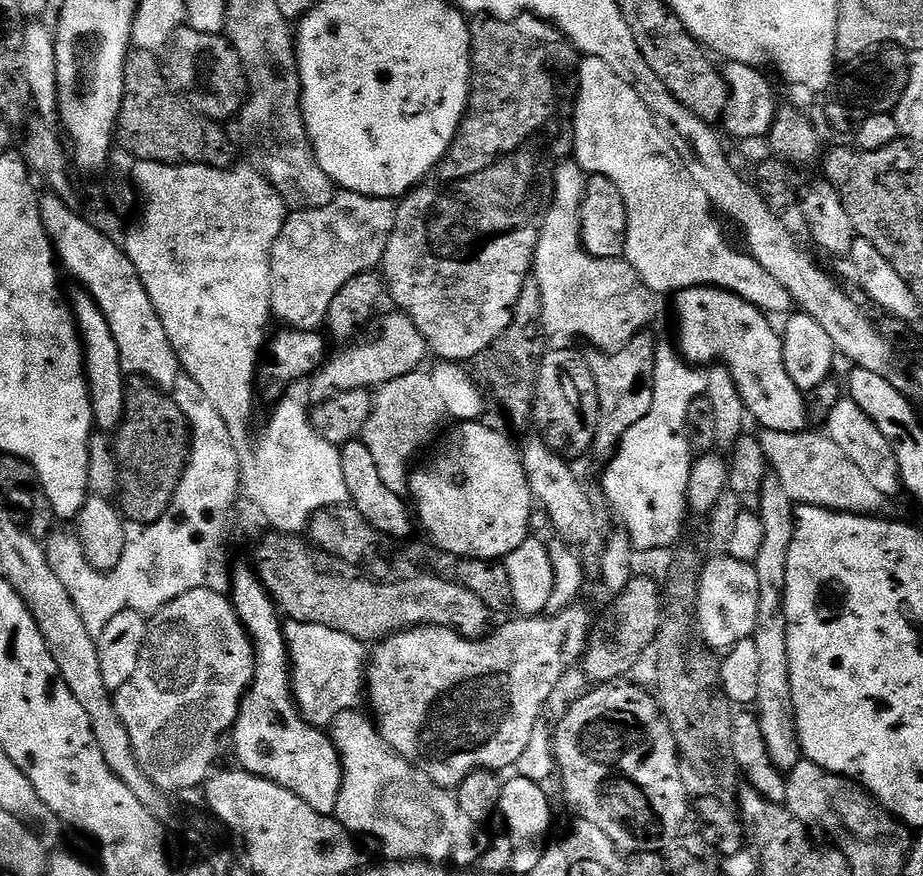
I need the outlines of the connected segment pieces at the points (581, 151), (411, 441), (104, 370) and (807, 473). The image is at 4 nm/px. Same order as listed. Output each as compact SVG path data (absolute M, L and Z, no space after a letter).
M584 56L578 64L578 83L574 89L572 110L572 152L575 163L583 172L589 176L605 176L614 182L614 186L618 186L628 211L623 259L640 275L641 282L648 287L649 292L675 294L681 288L711 286L734 292L768 314L788 314L793 311L792 295L777 282L774 274L767 272L751 254L735 252L728 245L727 238L720 233L721 221L712 203L698 182L690 178L670 142L662 138L662 130L654 126L654 118L650 110L646 110L646 102L642 102L632 87L622 82L622 78L618 78L618 74L606 66L606 62L593 56Z
M424 370L411 372L402 378L394 378L390 382L381 384L379 388L375 389L372 397L372 413L365 424L362 441L370 450L374 463L378 465L378 474L382 477L382 482L389 490L394 490L394 494L403 497L408 492L410 469L413 467L413 465L411 466L412 459L432 439L434 439L433 441L437 439L436 431L443 426L444 420L446 420L446 413L441 395L438 394L437 387L434 386L432 377L427 371L425 373Z
M80 290L77 293L77 296L70 300L70 307L84 350L84 377L88 380L92 423L101 433L112 434L124 420L126 373L122 358L118 354L118 342L114 342L114 334L110 334L110 322L106 322L102 310L87 292Z
M770 428L759 433L760 449L764 451L764 457L768 459L768 467L771 475L786 490L786 494L792 499L793 505L809 504L815 508L829 508L832 512L852 512L856 516L871 516L883 513L886 497L878 494L876 487L862 475L862 470L846 458L846 454L826 434L820 436L809 430L781 430Z

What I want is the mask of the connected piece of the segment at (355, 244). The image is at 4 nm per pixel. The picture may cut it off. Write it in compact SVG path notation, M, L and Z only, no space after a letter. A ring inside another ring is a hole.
M343 190L324 206L293 211L272 251L272 316L298 332L319 329L327 321L334 294L350 278L381 267L395 217L393 201Z

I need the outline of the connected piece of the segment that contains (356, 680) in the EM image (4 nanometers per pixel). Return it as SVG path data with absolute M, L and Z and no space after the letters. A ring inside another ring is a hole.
M288 620L285 623L284 638L288 647L288 663L292 674L292 699L306 723L324 730L332 724L338 714L361 707L360 700L362 704L362 693L366 688L365 641L350 638L350 634L342 634L338 630L330 630L330 626L314 626L297 620Z

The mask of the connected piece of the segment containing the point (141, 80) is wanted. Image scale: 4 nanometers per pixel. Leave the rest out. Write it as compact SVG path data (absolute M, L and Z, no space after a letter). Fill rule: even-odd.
M129 51L124 67L124 97L118 114L115 139L136 160L149 160L159 164L209 164L215 168L231 168L236 156L232 140L223 132L221 125L200 115L170 87L165 73L160 73L160 64L155 51Z

